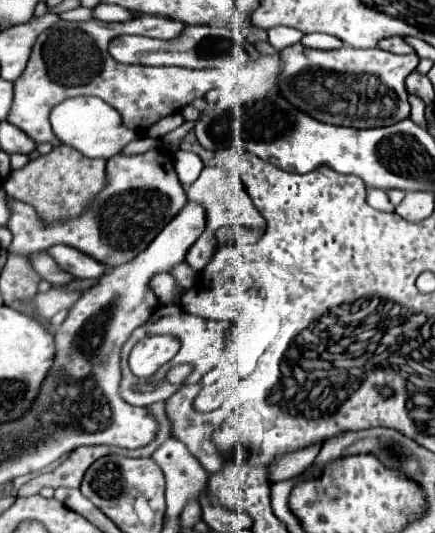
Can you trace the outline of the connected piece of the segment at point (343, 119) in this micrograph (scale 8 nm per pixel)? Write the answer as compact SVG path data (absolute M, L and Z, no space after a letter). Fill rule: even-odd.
M292 45L282 49L282 93L318 121L344 127L384 127L410 117L404 79L416 69L418 55L396 55L390 51L340 47L336 51L306 49Z

